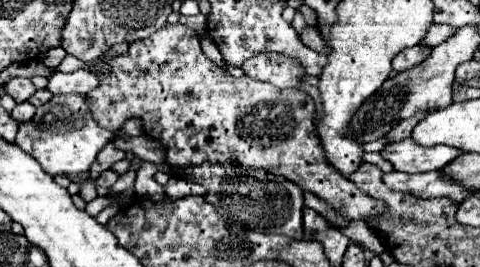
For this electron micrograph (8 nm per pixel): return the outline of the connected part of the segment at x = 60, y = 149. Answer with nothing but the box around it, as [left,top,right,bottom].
[16,117,114,177]

